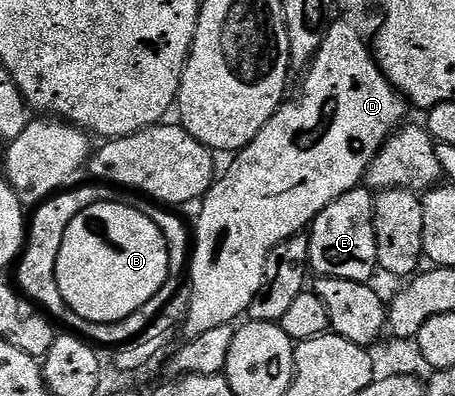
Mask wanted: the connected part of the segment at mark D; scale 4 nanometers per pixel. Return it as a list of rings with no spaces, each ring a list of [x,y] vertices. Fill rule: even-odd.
[[[336,22],[327,29],[316,56],[311,60],[308,69],[305,71],[305,74],[307,73],[306,79],[303,80],[302,87],[298,90],[299,98],[292,99],[293,97],[291,97],[289,100],[283,101],[278,111],[272,116],[272,120],[268,124],[264,124],[262,131],[235,157],[238,159],[227,168],[226,175],[223,178],[221,175],[210,187],[210,190],[207,191],[205,197],[201,199],[200,206],[202,206],[202,211],[198,214],[198,223],[192,226],[194,243],[192,246],[192,257],[188,262],[190,307],[186,310],[185,337],[187,339],[204,336],[204,332],[212,332],[212,328],[220,328],[221,326],[237,323],[239,321],[237,318],[241,314],[243,317],[249,311],[256,292],[260,292],[260,284],[264,280],[264,264],[266,263],[267,256],[272,252],[272,248],[276,248],[276,244],[288,240],[294,234],[303,233],[310,223],[314,221],[314,217],[320,212],[324,212],[324,208],[328,208],[328,204],[332,204],[332,200],[344,196],[344,192],[359,189],[363,185],[366,169],[372,164],[372,160],[378,154],[379,148],[382,147],[391,134],[395,133],[407,121],[406,110],[408,111],[408,103],[394,89],[394,85],[382,74],[382,70],[374,58],[371,43],[367,39],[366,42],[362,39],[361,32],[352,23]]]

